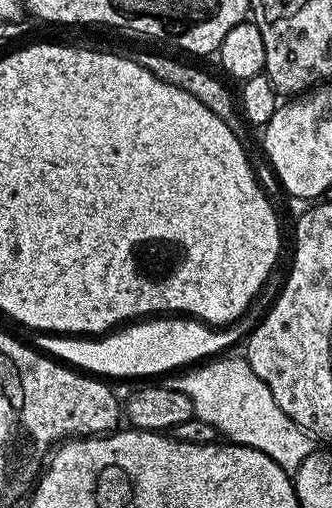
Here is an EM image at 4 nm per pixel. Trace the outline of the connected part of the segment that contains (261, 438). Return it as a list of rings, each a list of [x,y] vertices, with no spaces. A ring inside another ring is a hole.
[[[223,355],[198,367],[188,368],[182,374],[183,378],[179,378],[179,375],[172,376],[170,388],[180,389],[189,395],[195,416],[205,419],[205,423],[213,423],[216,431],[228,442],[261,451],[282,469],[299,469],[313,451],[311,434],[305,432],[296,421],[289,419],[281,407],[277,407],[273,391],[269,391],[264,381],[257,379],[247,360],[242,356],[227,356],[231,355]]]

